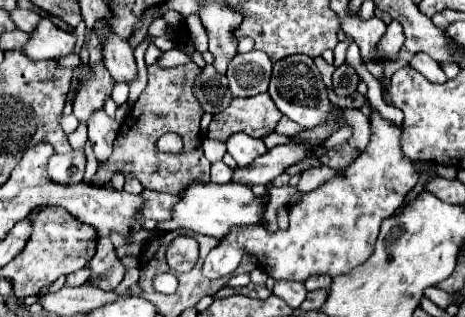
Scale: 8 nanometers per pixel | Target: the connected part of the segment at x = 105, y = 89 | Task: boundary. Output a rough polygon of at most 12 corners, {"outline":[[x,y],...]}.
{"outline":[[90,33],[88,63],[94,75],[82,83],[74,117],[88,117],[110,99],[114,81],[102,63],[100,39]]}

